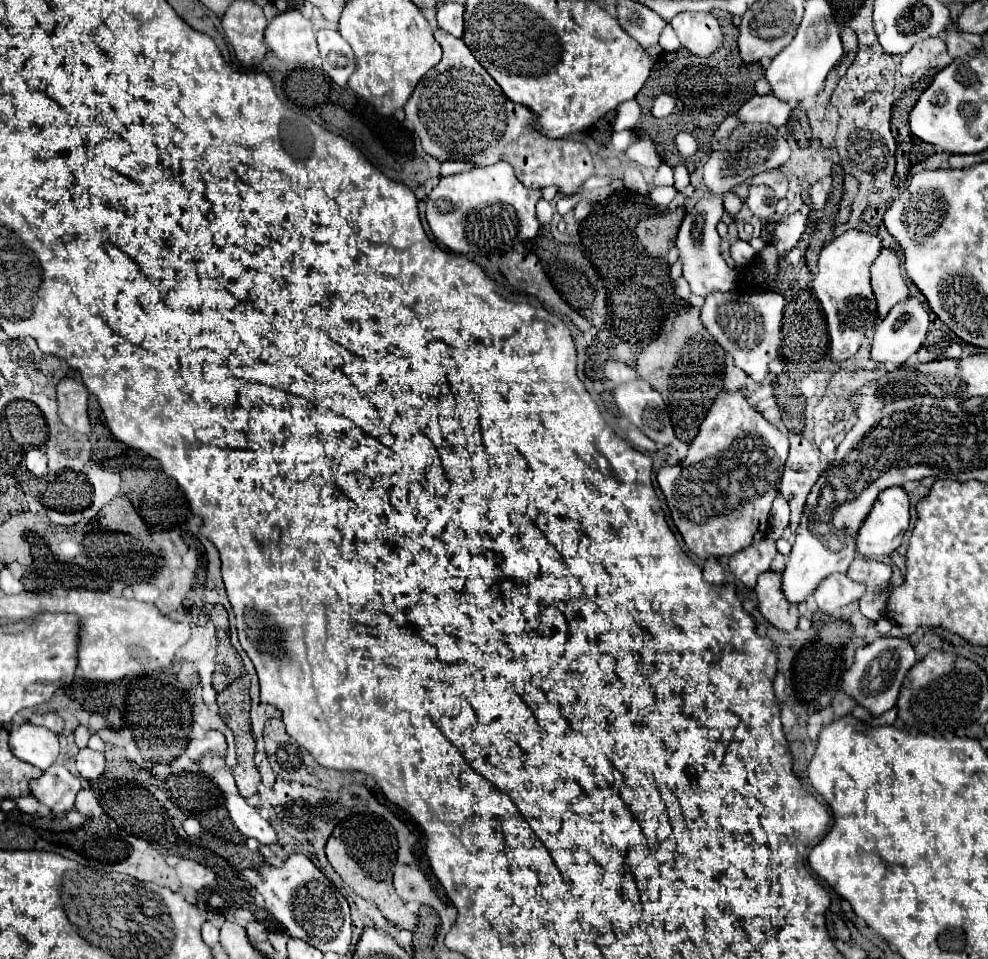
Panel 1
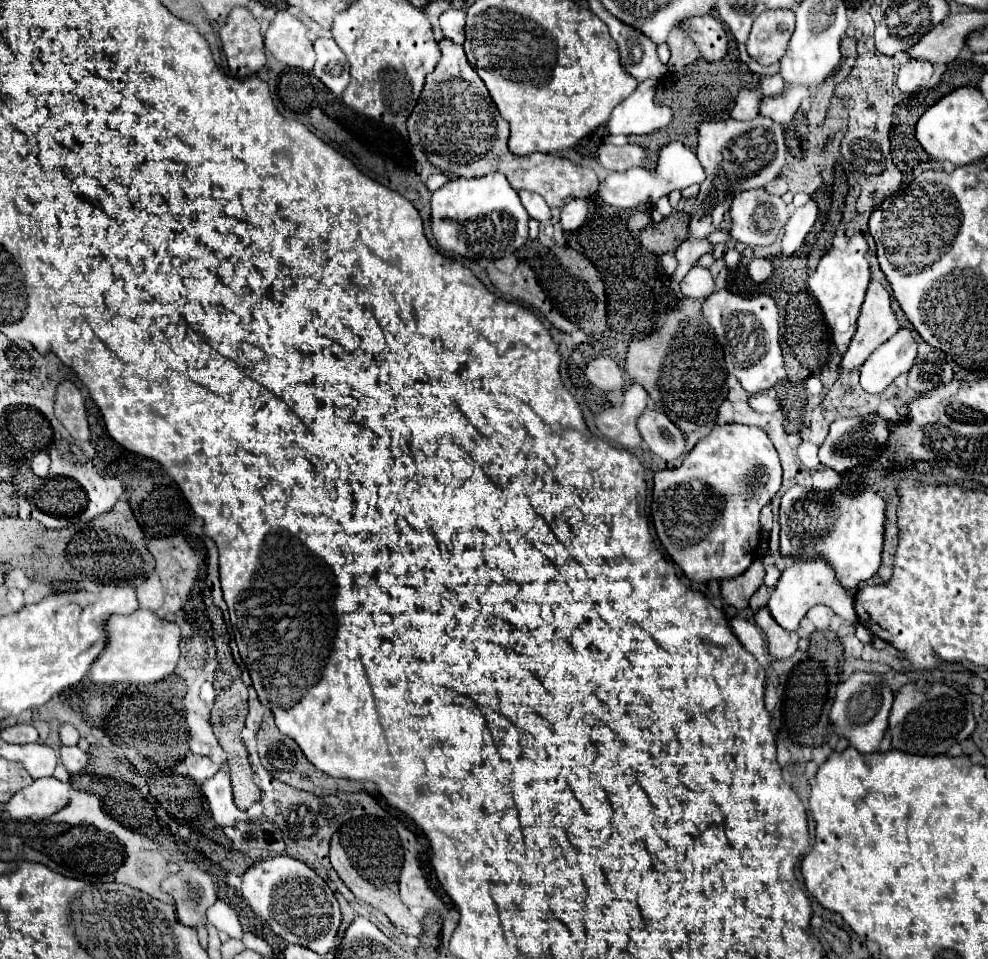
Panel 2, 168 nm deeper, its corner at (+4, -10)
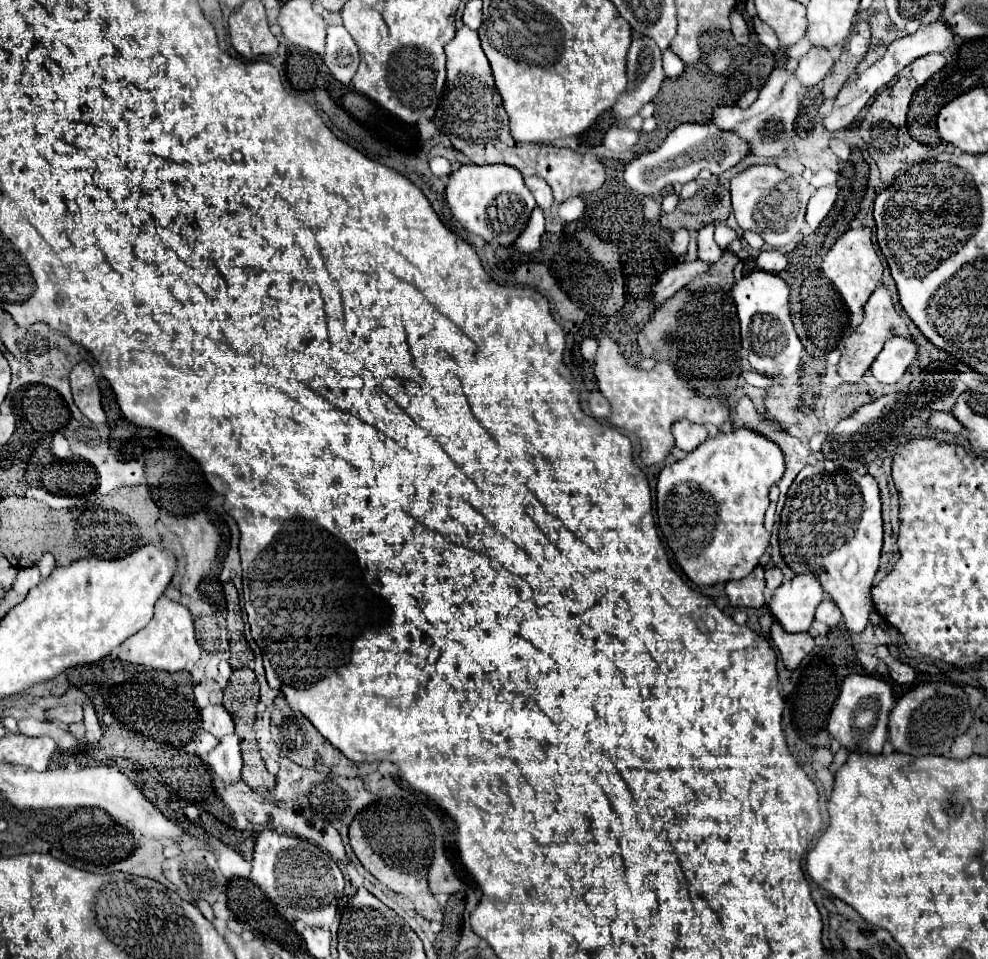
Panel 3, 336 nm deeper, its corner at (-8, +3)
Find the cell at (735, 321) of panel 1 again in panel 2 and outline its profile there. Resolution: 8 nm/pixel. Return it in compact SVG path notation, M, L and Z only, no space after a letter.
M718 290L702 304L702 316L724 348L726 368L734 374L748 394L770 390L778 382L778 370L784 366L780 350L780 324L776 300L768 294L742 298L729 290Z

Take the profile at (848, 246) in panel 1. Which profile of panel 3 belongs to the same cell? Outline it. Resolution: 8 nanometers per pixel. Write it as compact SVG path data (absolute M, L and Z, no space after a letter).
M862 227L862 229L848 229L844 235L840 235L836 239L836 243L826 251L824 261L822 261L822 273L824 277L830 279L830 283L834 285L836 293L842 295L842 301L848 307L850 313L850 327L854 327L856 323L862 321L864 315L864 303L868 301L868 297L872 295L872 291L876 289L876 285L882 279L882 263L880 257L874 251L874 245L870 241L870 229Z

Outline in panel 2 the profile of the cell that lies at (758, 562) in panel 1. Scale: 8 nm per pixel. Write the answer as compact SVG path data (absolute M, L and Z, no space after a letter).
M762 554L756 556L756 560L750 564L748 572L744 572L744 576L736 576L736 580L722 580L720 582L720 590L722 590L722 598L738 608L744 610L748 608L748 600L750 596L758 590L758 586L764 580L764 564L762 564Z

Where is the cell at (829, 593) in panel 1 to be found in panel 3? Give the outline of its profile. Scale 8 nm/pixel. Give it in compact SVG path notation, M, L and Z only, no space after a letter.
M824 599L818 609L816 609L816 621L822 621L826 623L828 627L834 627L842 621L842 615L840 615L840 609L832 603L832 599Z

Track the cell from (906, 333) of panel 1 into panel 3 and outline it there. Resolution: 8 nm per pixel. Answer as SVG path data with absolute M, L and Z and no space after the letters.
M892 337L886 341L884 349L874 359L870 371L880 383L896 383L906 373L908 365L914 361L918 345L912 339Z

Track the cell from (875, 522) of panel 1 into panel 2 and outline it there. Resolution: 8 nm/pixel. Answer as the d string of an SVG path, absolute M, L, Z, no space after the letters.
M802 486L788 490L780 506L780 548L792 556L824 556L836 570L844 590L856 588L860 580L872 578L882 564L886 502L876 492L844 496L830 492L814 492Z

